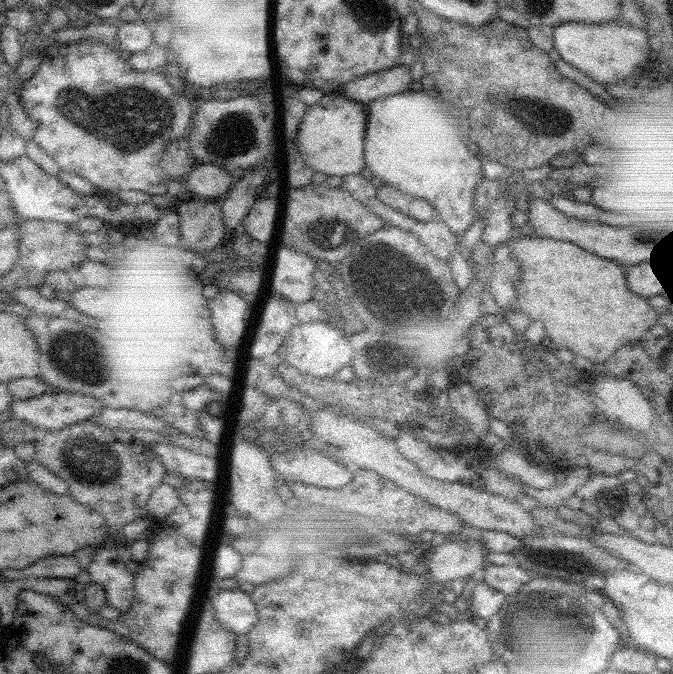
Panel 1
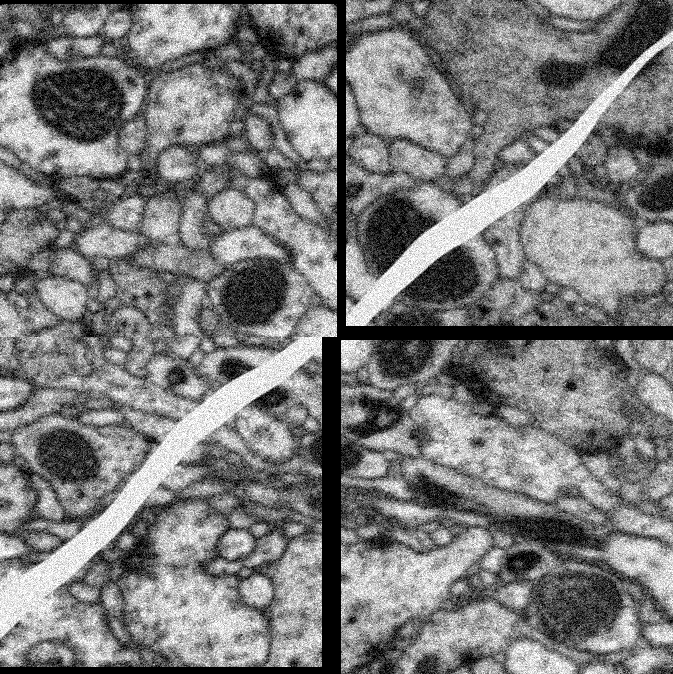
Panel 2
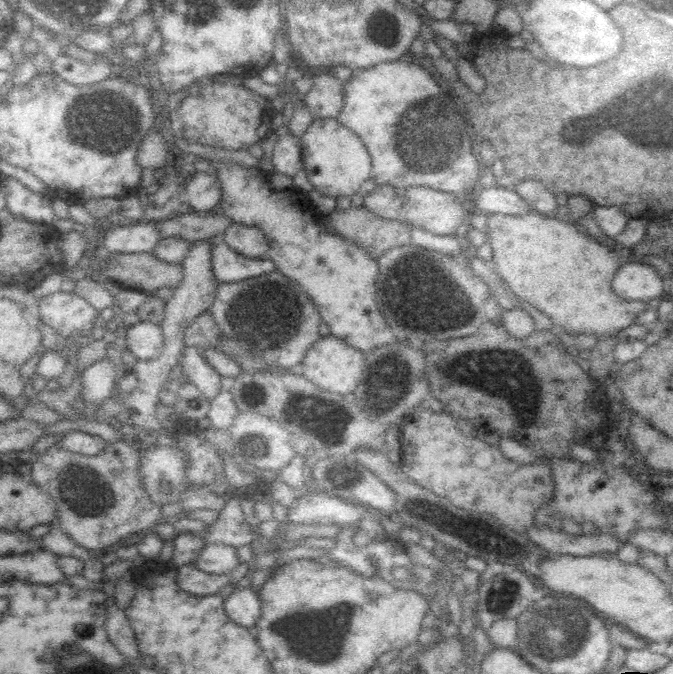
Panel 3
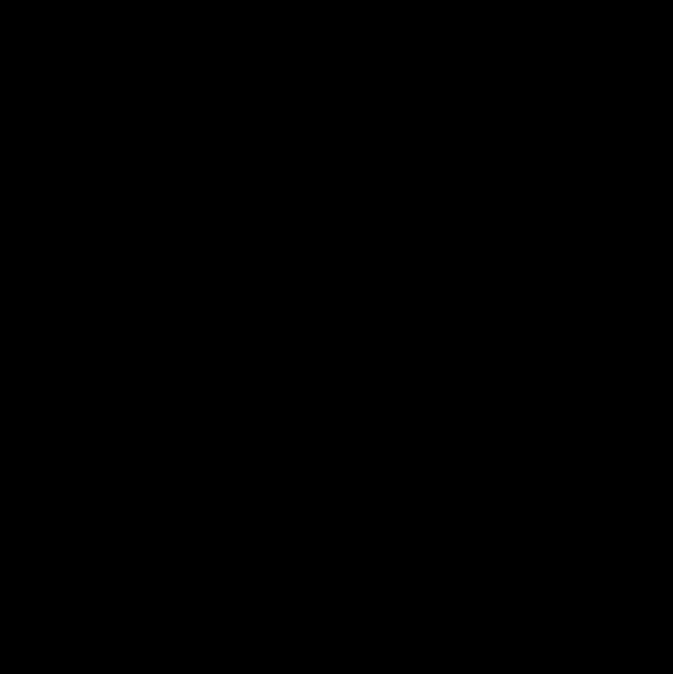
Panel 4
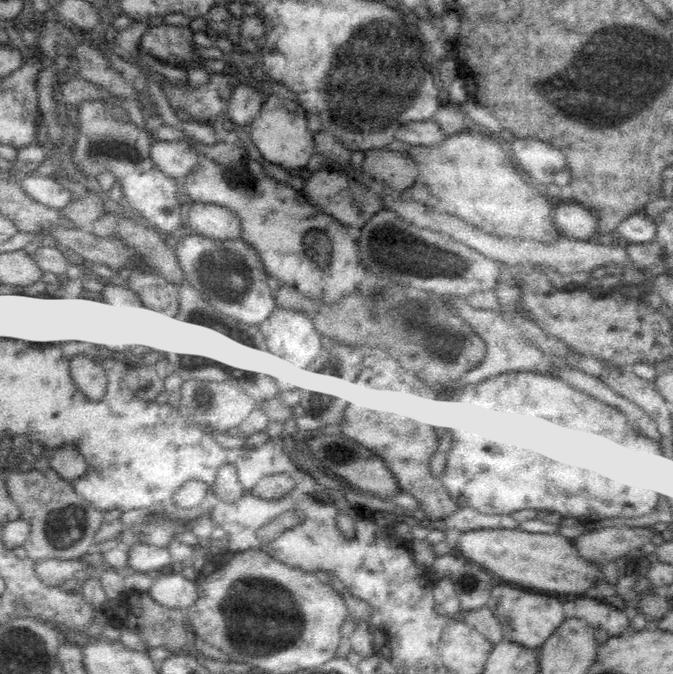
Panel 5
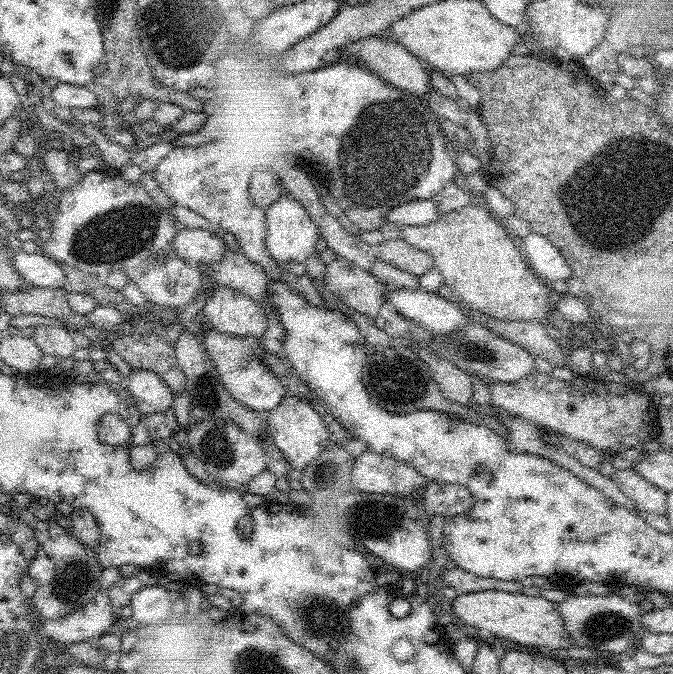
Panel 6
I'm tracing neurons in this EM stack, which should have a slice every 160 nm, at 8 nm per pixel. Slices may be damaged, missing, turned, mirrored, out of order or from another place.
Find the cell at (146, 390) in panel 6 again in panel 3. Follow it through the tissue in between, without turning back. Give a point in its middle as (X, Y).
(146, 340)

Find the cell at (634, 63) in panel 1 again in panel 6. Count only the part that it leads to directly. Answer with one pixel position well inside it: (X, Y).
(456, 36)

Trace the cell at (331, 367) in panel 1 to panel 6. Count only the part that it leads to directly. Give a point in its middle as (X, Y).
(296, 427)

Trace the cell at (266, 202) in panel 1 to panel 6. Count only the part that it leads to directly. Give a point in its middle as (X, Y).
(232, 313)

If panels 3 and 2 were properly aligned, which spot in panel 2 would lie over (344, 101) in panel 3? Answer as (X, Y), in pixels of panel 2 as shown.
(315, 69)

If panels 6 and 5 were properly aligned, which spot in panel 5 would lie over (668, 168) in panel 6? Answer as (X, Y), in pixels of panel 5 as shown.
(657, 65)

